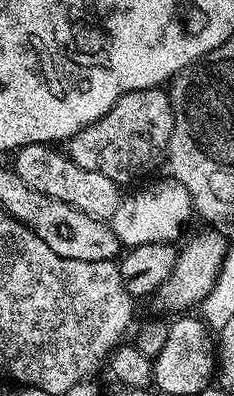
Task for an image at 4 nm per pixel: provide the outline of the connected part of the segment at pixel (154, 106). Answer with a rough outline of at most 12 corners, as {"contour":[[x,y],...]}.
{"contour":[[164,88],[123,94],[66,140],[78,168],[118,184],[165,165]]}

